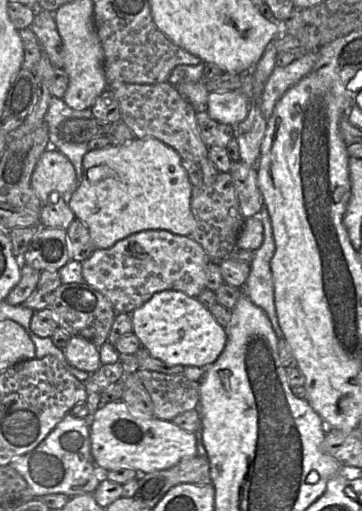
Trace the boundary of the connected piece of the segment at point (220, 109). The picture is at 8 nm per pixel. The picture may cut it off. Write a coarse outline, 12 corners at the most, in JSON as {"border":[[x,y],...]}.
{"border":[[240,91],[210,92],[211,119],[237,126],[250,100]]}

